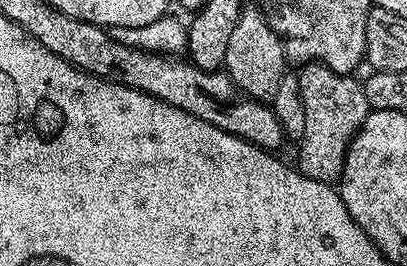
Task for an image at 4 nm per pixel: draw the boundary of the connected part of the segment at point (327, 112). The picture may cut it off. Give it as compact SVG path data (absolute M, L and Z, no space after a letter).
M305 63L298 68L299 92L305 105L305 133L298 140L298 170L313 181L332 185L343 178L349 145L361 129L369 110L363 85L354 74L342 75L324 63Z

